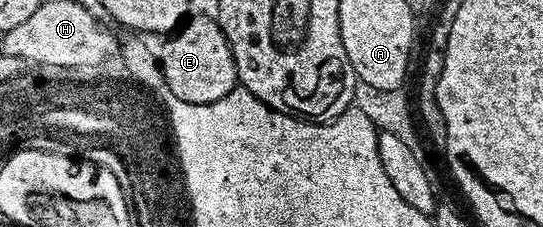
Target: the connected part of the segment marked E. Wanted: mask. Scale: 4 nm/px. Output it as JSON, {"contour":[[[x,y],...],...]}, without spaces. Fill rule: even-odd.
{"contour":[[[213,16],[193,17],[167,40],[171,41],[166,46],[161,46],[162,77],[170,88],[169,96],[197,105],[216,103],[216,99],[224,99],[224,95],[236,88],[236,63],[232,59],[228,39],[217,20]]]}

